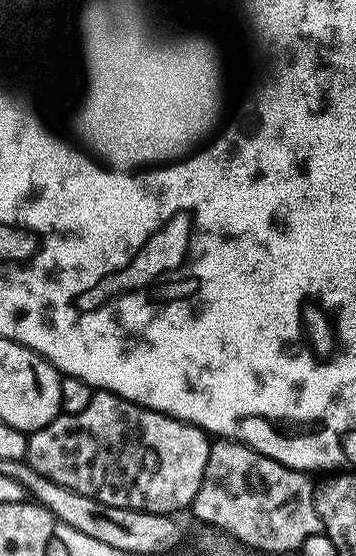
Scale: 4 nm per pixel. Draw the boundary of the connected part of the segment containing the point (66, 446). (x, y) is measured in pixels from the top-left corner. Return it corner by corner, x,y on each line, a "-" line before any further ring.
95,390
92,401
88,401
88,409
75,415
59,414
48,426
27,438
25,462
36,469
36,473
56,481
56,485
84,493
84,497
92,497
104,505
173,516
178,513
174,511
185,507
187,510
193,504
204,477
204,465
208,465
211,442
211,436
193,423
173,419
110,391

